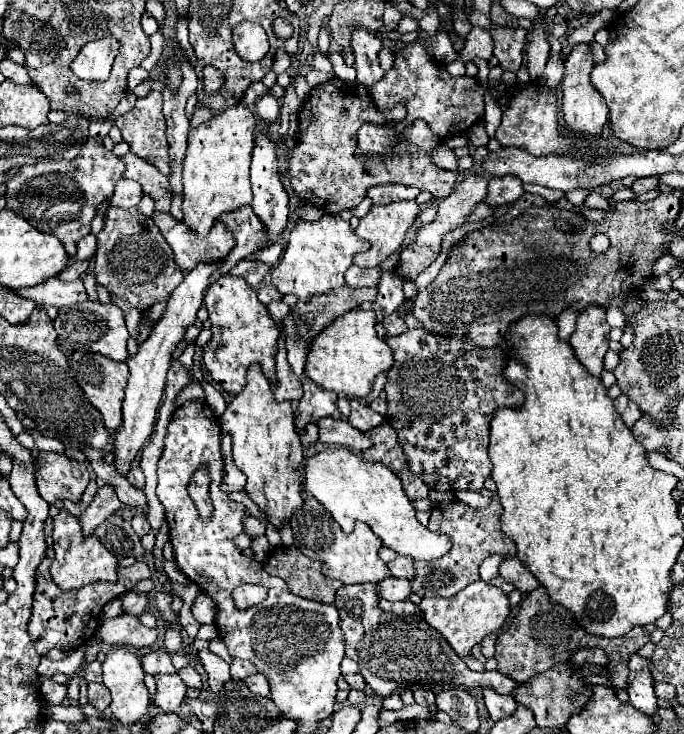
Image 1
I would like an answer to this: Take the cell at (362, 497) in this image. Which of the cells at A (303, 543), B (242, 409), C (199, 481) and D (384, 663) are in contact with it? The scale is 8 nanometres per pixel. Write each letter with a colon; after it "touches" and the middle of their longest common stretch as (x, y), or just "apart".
A: touches (338, 523)
B: touches (303, 475)
C: apart
D: apart

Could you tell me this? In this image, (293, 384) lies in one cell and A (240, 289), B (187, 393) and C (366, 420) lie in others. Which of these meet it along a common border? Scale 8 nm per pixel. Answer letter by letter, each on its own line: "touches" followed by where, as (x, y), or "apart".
A: touches (275, 361)
B: apart
C: apart

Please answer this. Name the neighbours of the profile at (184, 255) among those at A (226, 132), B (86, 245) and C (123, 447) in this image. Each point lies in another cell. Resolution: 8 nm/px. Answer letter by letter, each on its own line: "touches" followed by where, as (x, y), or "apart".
A: touches (195, 233)
B: apart
C: touches (200, 262)

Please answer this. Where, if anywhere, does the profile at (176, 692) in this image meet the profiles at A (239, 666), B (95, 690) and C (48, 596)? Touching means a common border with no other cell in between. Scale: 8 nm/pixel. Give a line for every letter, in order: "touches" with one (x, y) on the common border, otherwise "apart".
A: apart
B: apart
C: apart

